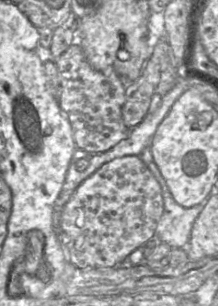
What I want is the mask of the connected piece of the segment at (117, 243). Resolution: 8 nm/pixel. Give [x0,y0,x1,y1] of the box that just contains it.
[61,155,162,269]

